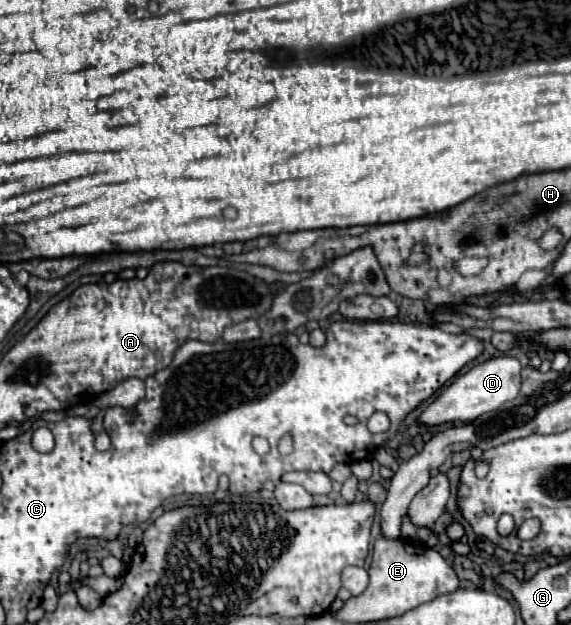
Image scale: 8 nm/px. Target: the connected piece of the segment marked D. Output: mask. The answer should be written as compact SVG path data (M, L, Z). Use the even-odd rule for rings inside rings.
M503 355L497 359L489 359L485 363L475 365L465 375L459 375L421 415L419 423L427 427L445 425L445 423L471 423L479 415L497 409L499 405L513 401L521 387L521 365L517 359Z

